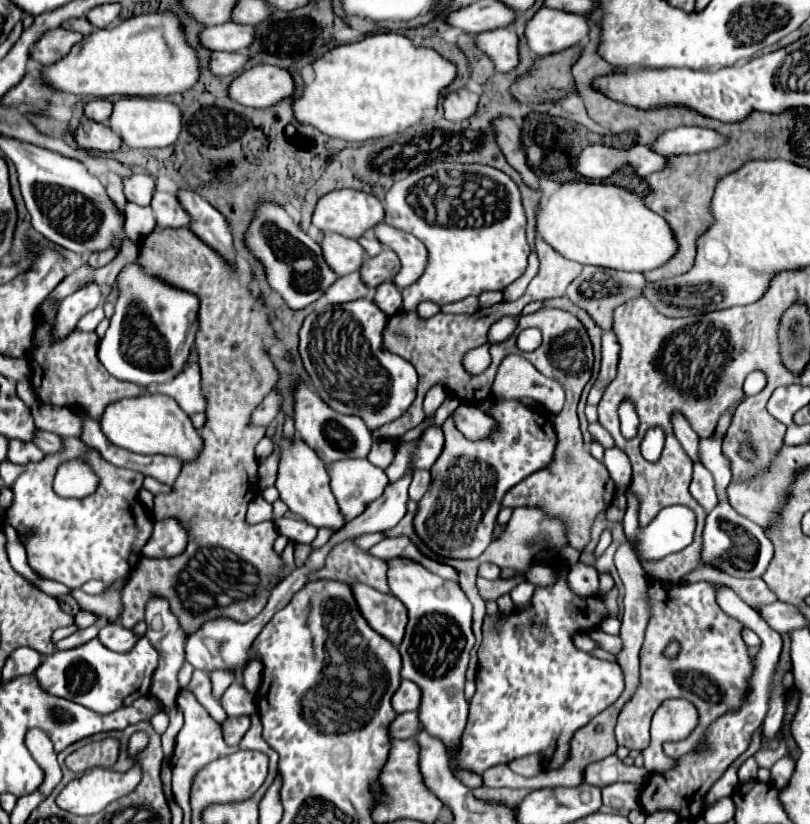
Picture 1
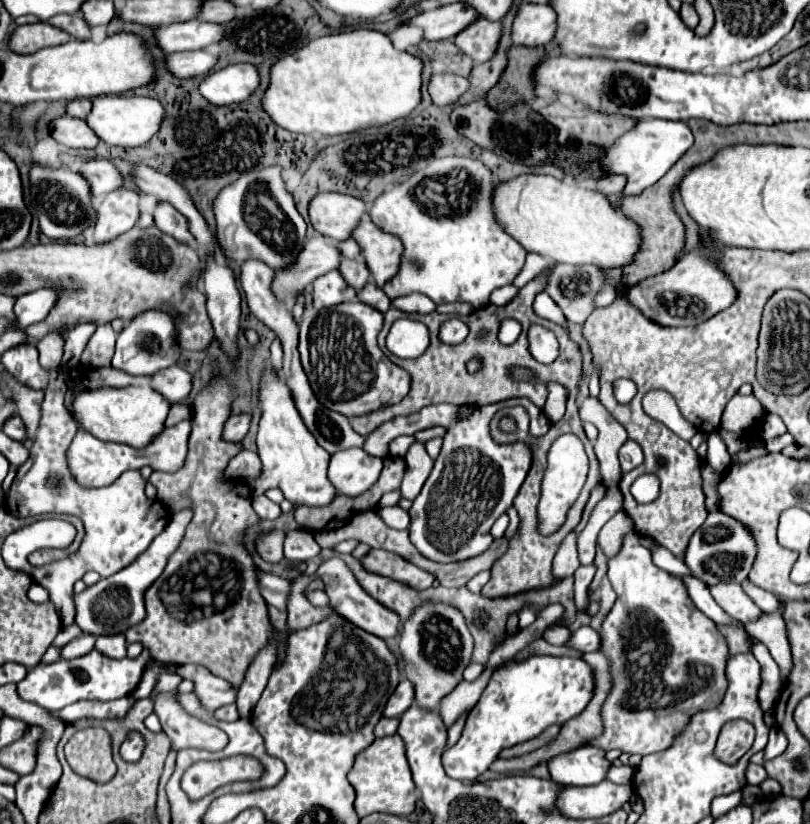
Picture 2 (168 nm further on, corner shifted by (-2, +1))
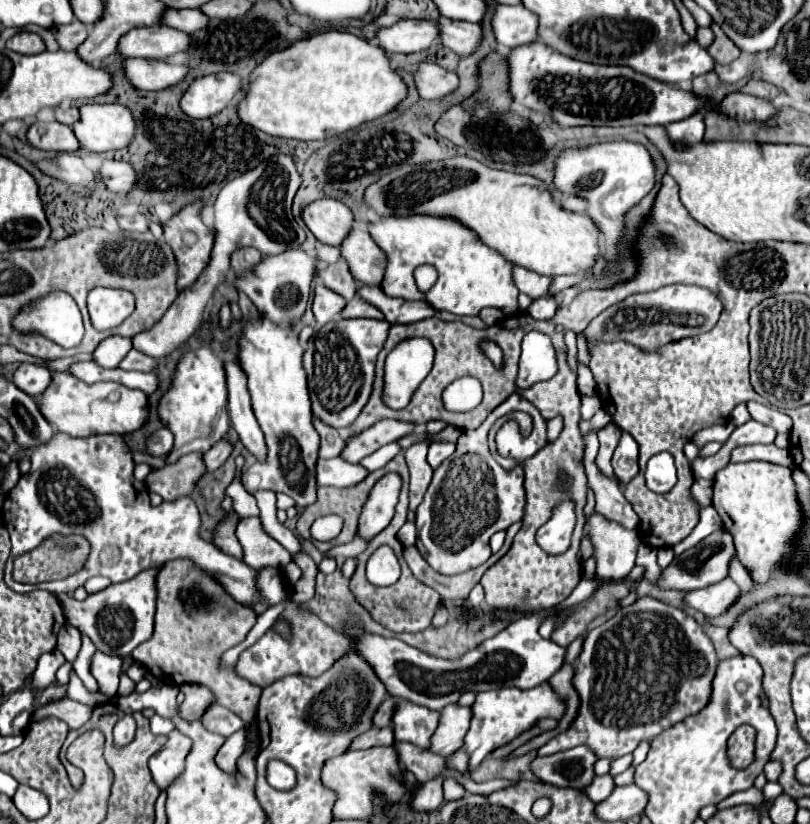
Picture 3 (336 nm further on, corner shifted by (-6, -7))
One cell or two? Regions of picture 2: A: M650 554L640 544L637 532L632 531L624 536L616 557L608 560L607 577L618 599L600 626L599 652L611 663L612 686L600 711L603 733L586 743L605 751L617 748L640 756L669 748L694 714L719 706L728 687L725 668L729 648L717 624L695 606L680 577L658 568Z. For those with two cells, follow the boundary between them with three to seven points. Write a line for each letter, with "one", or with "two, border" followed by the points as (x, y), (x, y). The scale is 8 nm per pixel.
A: one

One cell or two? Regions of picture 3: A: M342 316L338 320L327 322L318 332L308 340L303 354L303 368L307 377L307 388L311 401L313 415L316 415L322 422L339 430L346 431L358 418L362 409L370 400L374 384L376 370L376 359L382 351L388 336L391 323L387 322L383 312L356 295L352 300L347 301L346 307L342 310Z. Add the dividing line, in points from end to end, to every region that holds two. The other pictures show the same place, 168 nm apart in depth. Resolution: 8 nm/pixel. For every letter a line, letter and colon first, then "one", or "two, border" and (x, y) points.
A: two, border (341, 317), (363, 317), (385, 319)

